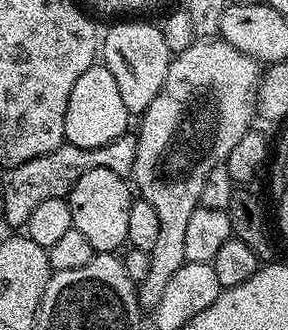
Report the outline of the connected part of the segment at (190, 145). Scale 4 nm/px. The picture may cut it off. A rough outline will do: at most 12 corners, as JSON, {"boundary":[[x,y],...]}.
{"boundary":[[220,37],[171,58],[132,183],[160,235],[138,306],[186,263],[208,173],[256,119],[258,60]]}

